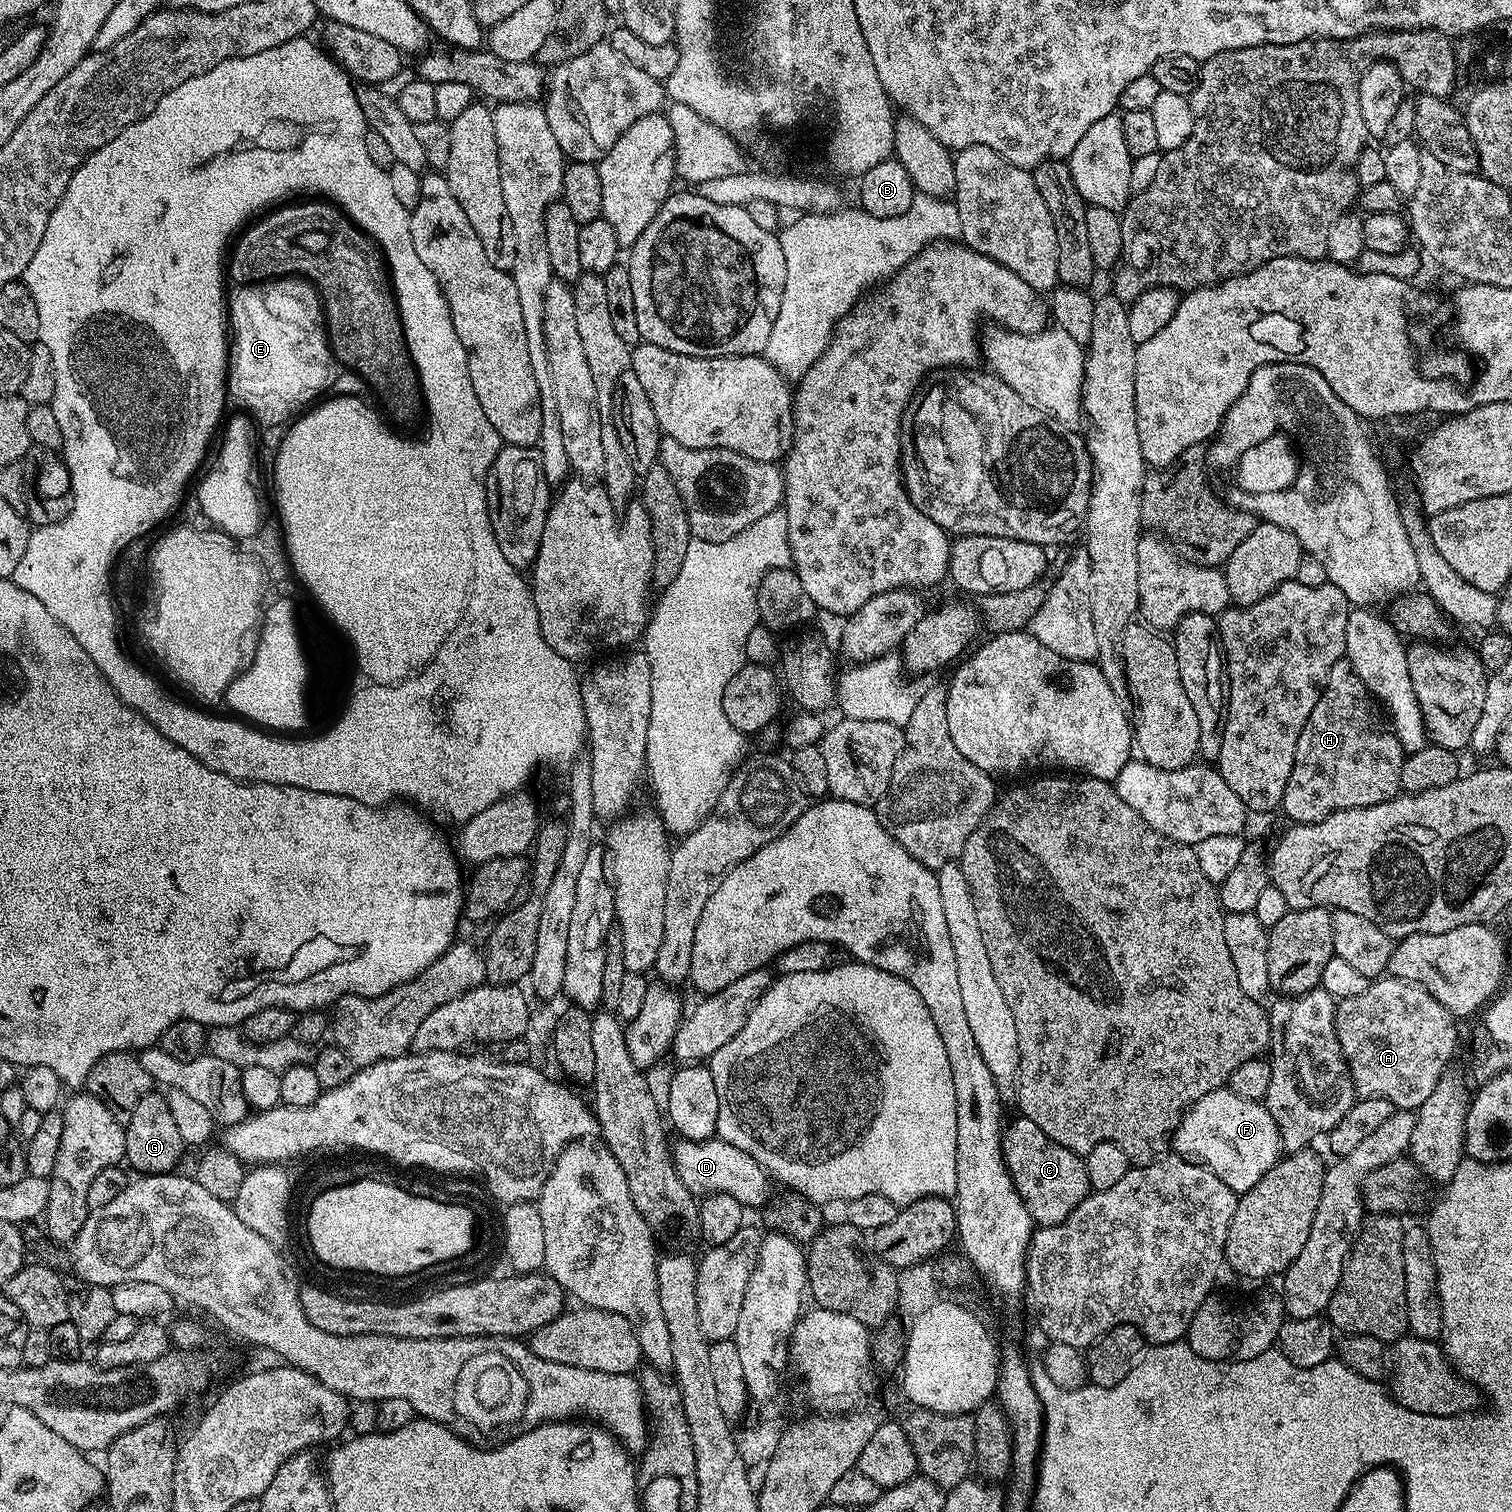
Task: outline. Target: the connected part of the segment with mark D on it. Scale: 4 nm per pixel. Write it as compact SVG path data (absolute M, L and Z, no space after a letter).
M719 1138L711 1140L677 1139L671 1145L672 1161L678 1170L678 1178L682 1178L682 1186L697 1197L719 1194L738 1198L745 1209L763 1209L769 1203L768 1195L772 1192L773 1181L769 1169L763 1168L746 1150L738 1150L738 1146L730 1146L730 1142Z

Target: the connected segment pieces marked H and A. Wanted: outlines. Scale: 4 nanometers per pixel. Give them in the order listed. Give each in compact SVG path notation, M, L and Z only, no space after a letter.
M1348 659L1334 662L1334 666L1330 666L1328 681L1320 692L1318 702L1314 710L1310 710L1310 718L1306 718L1302 734L1298 734L1294 766L1290 770L1290 782L1286 782L1286 794L1280 808L1289 816L1292 824L1313 824L1339 812L1341 808L1365 808L1378 802L1393 800L1402 792L1400 775L1405 755L1381 705L1369 692L1362 678L1354 674Z
M1391 974L1385 975L1383 978L1373 979L1369 983L1368 989L1362 994L1358 994L1358 998L1346 998L1339 1001L1336 1005L1336 1037L1342 1046L1345 1058L1348 1060L1348 1069L1356 1087L1357 1097L1377 1096L1390 1101L1393 1109L1419 1110L1426 1102L1426 1098L1430 1098L1430 1094L1434 1094L1438 1082L1444 1079L1446 1075L1444 1067L1451 1062L1452 1055L1456 1052L1456 1024L1458 1024L1457 1017L1452 1016L1450 1010L1446 1010L1446 1006L1442 1006L1442 1002L1438 1002L1438 998L1434 998L1434 994L1430 994L1425 988L1414 982L1406 982Z

